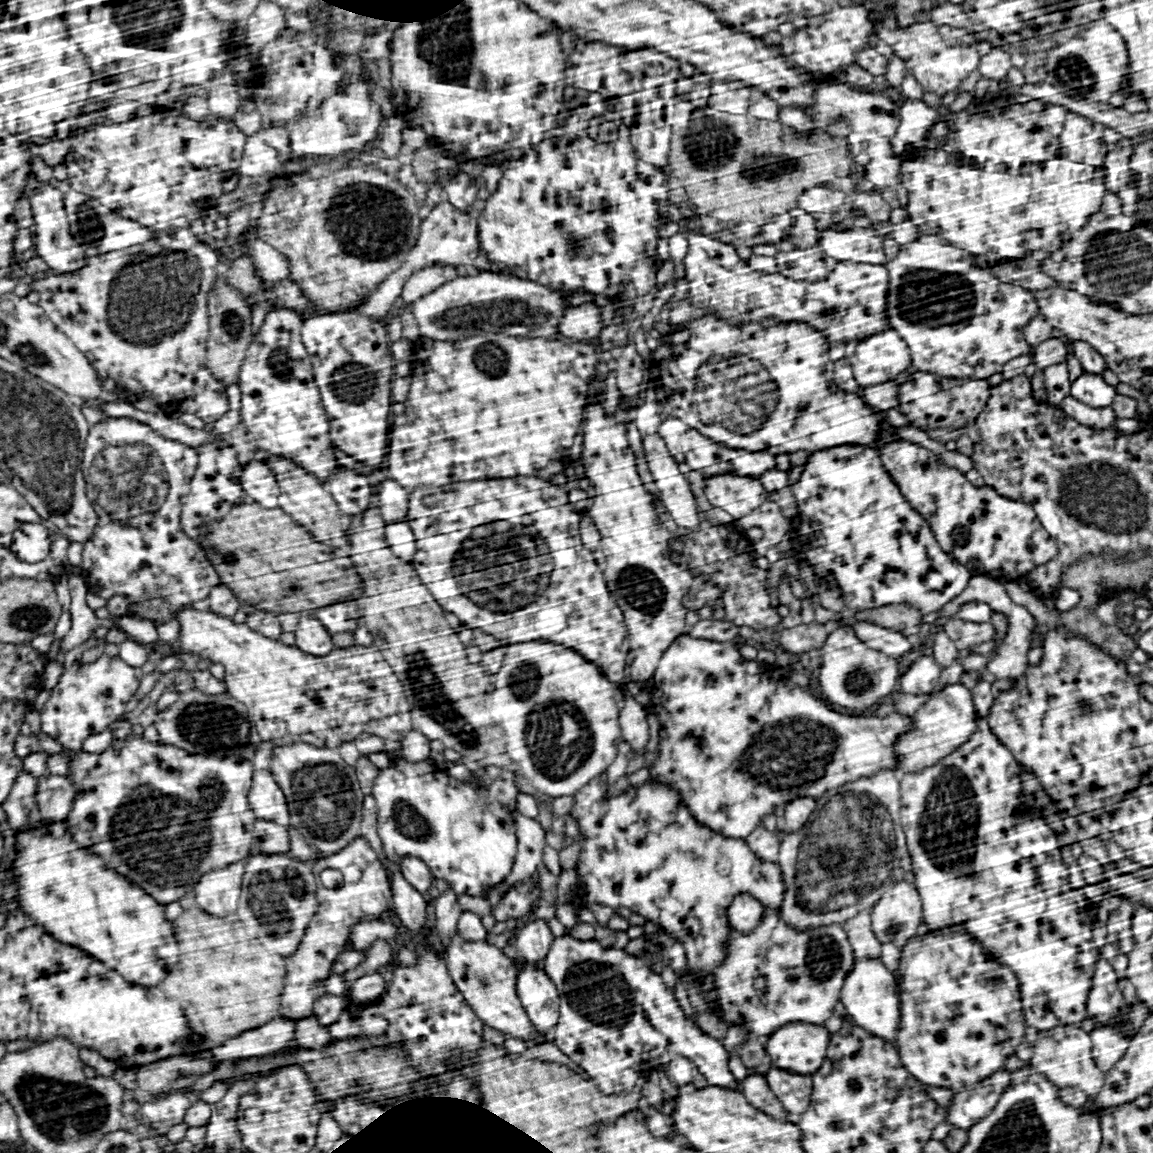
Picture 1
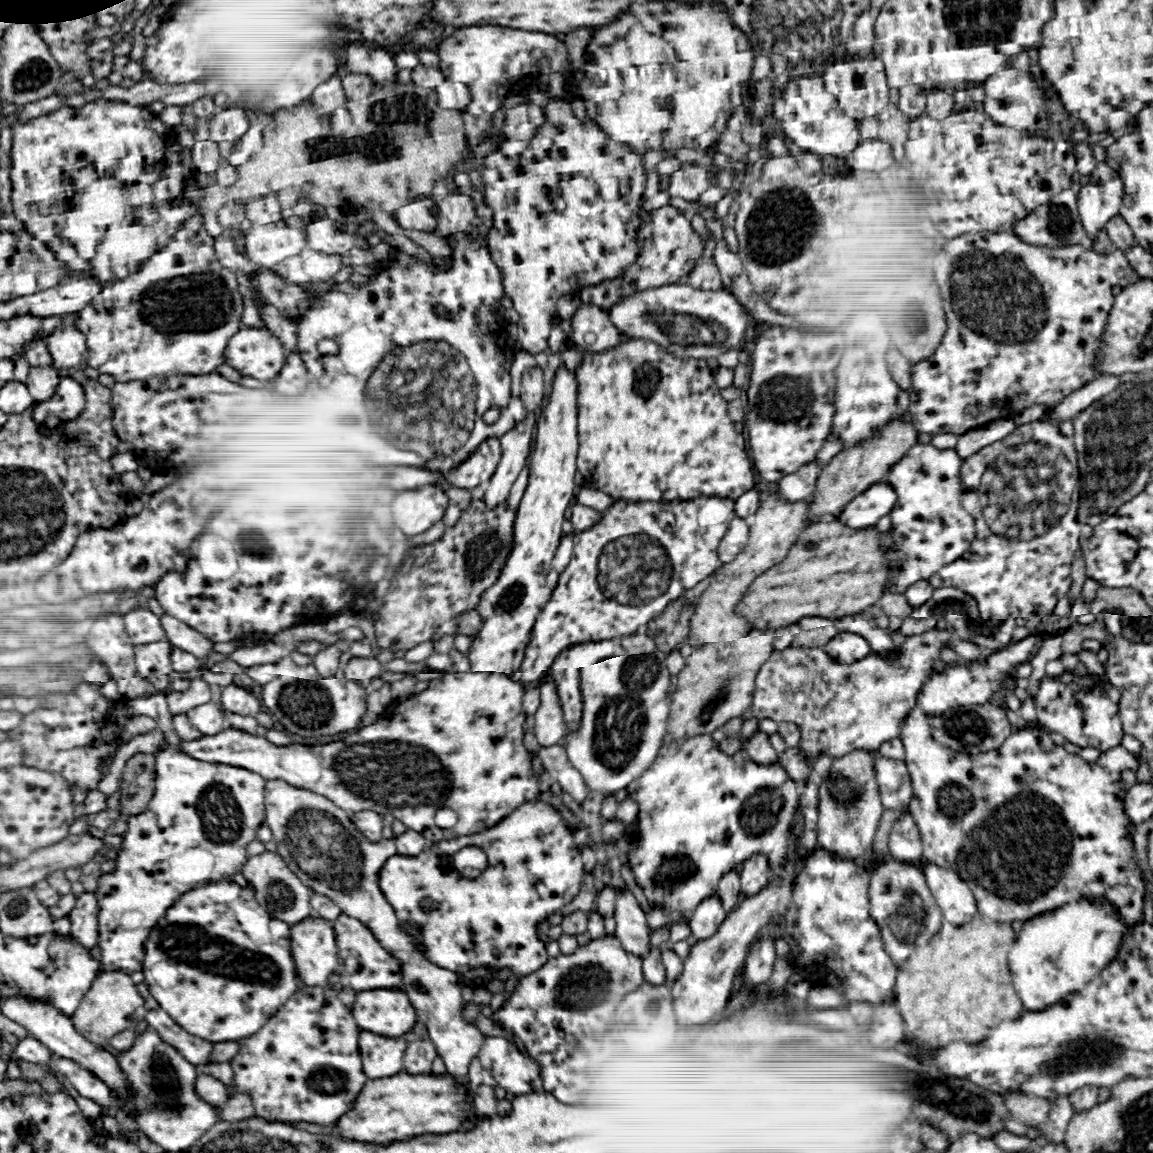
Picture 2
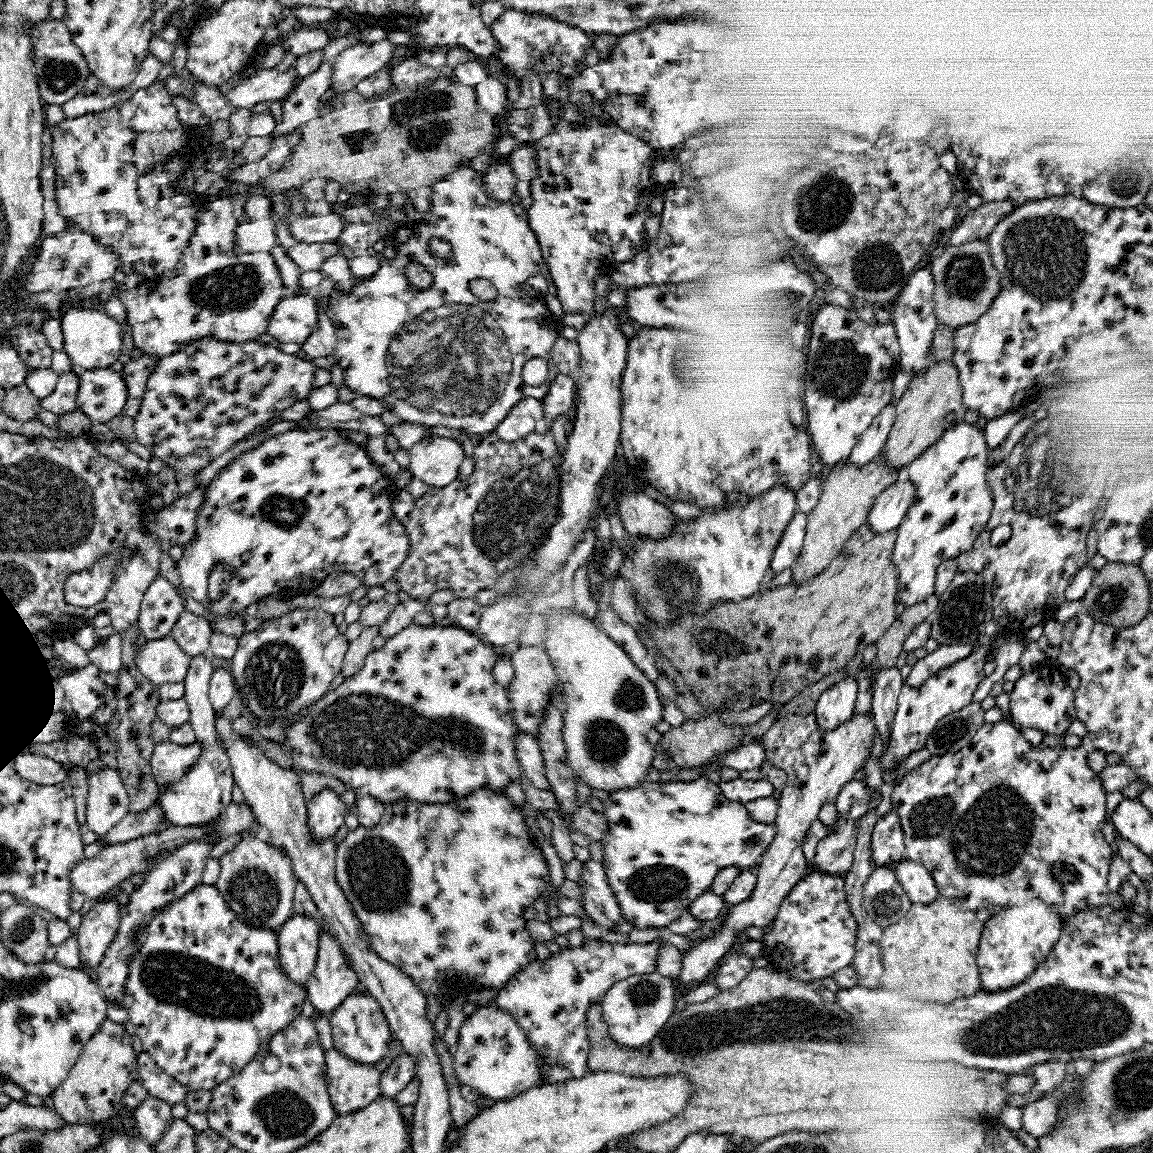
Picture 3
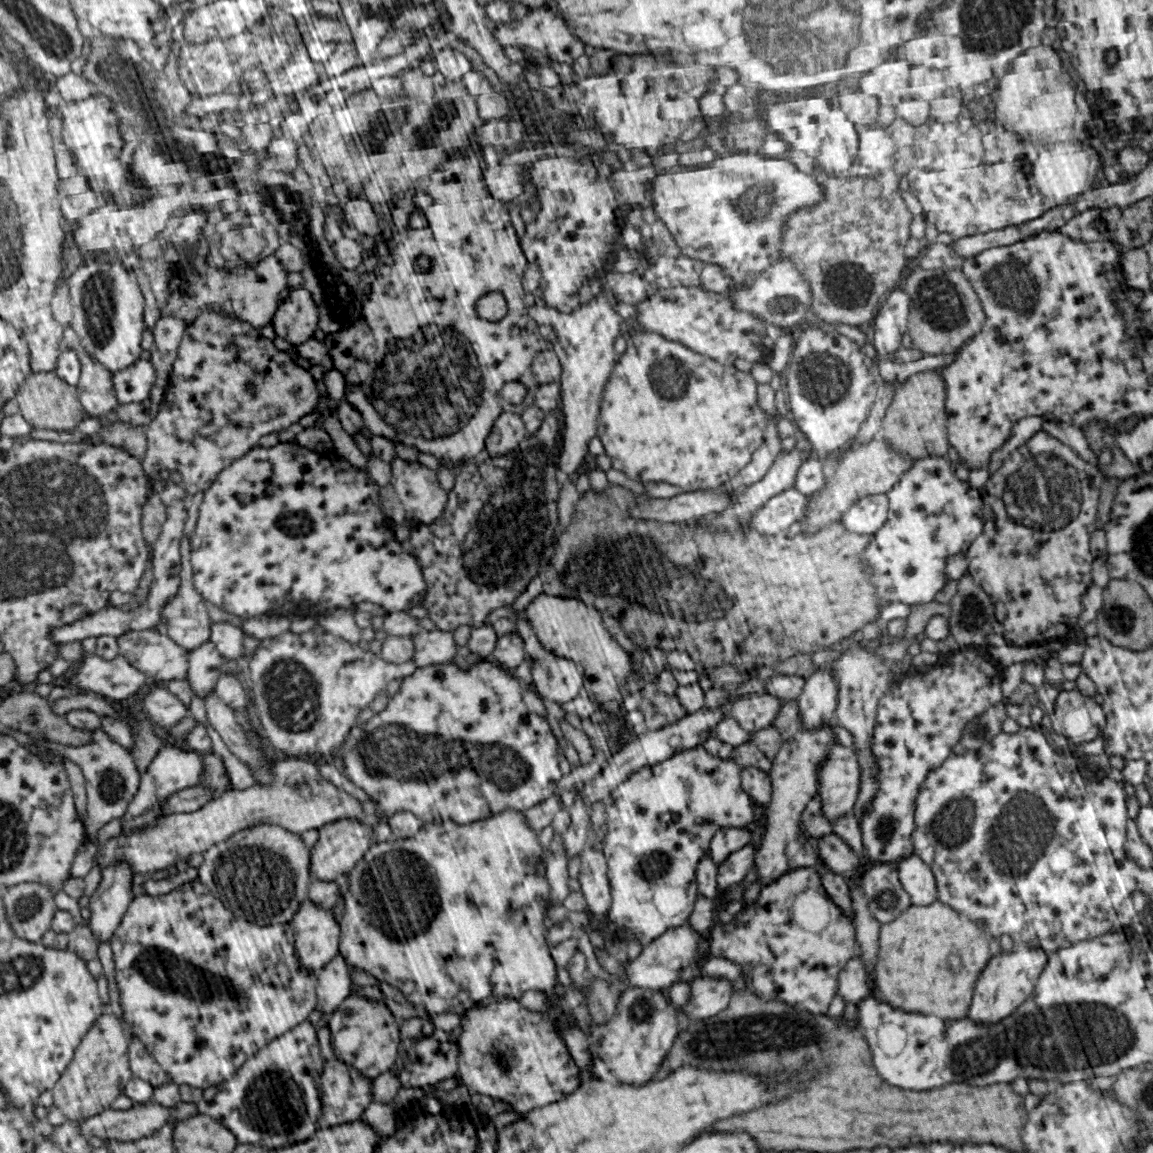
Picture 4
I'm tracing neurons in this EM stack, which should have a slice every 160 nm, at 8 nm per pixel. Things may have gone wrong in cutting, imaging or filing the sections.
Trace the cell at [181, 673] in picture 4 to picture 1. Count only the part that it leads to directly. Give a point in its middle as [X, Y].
[963, 634]

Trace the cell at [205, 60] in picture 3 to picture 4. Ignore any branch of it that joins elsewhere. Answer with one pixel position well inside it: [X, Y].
[226, 17]

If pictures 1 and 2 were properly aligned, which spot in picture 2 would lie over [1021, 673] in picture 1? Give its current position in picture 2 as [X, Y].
[136, 689]

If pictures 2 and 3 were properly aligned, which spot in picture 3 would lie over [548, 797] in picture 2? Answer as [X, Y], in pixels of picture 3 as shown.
[510, 779]

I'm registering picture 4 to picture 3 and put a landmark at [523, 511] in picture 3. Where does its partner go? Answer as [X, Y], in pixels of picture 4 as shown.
[508, 526]

